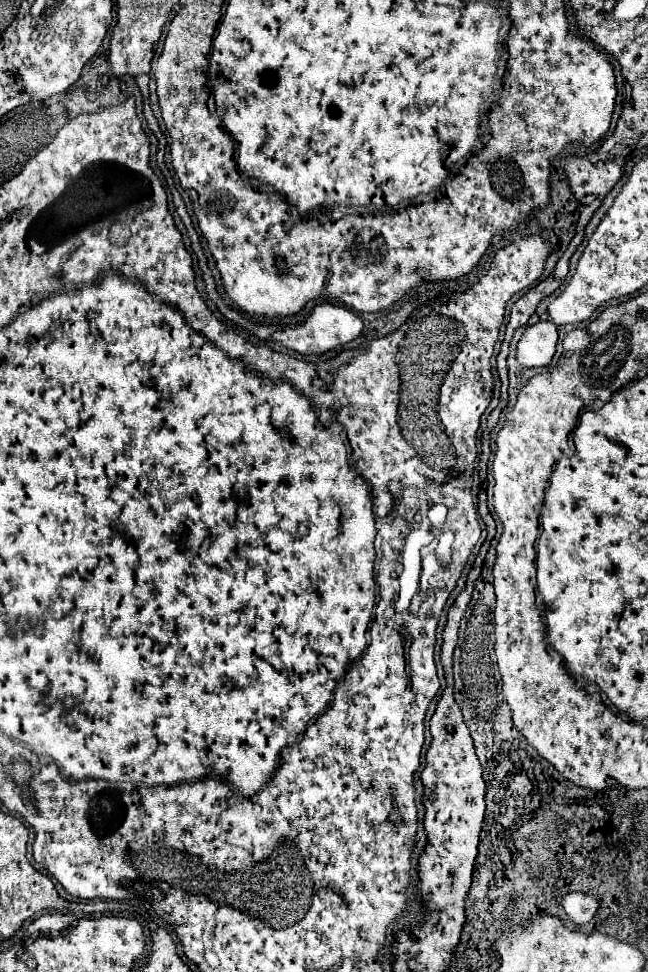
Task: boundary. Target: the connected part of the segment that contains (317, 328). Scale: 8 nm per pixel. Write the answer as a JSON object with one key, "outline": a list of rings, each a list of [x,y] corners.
{"outline":[[[321,303],[313,309],[313,313],[307,317],[305,323],[275,331],[273,341],[281,343],[287,349],[303,353],[303,355],[323,355],[335,347],[347,345],[349,341],[357,339],[361,335],[361,331],[363,331],[363,321],[353,311],[349,311],[345,307],[331,305],[331,303]]]}

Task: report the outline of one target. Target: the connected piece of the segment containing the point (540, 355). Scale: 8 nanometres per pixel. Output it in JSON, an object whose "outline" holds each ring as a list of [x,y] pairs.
{"outline":[[[539,321],[523,333],[517,343],[517,361],[523,367],[543,367],[549,365],[555,355],[557,345],[557,325],[553,321]]]}

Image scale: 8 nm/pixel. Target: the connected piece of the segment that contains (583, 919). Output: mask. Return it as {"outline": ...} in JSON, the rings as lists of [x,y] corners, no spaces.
{"outline":[[[577,893],[577,895],[567,895],[567,903],[563,905],[567,917],[571,919],[573,925],[585,925],[593,919],[599,903],[593,895],[587,893]]]}

